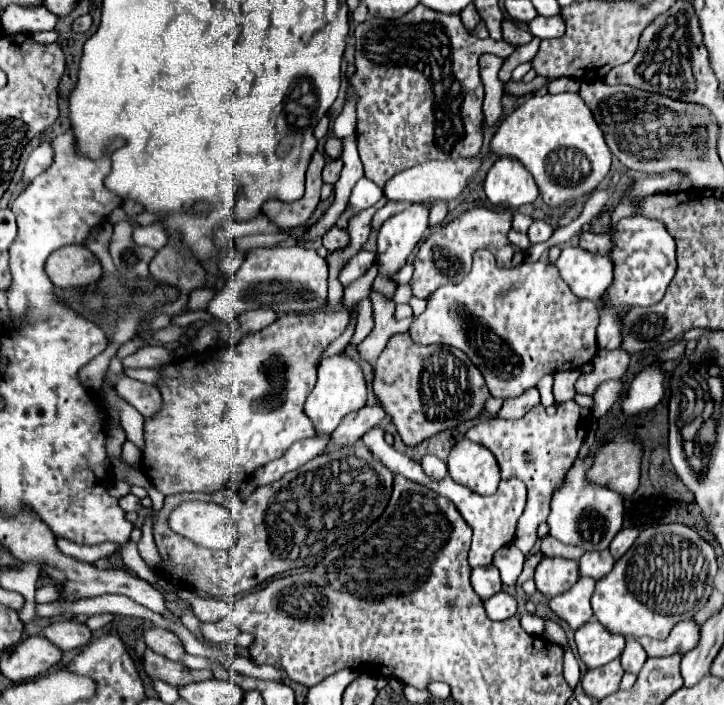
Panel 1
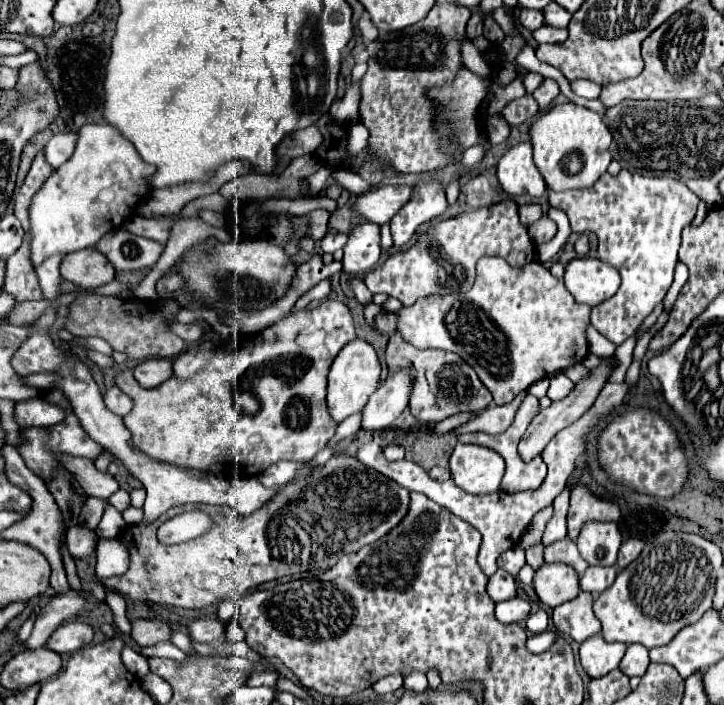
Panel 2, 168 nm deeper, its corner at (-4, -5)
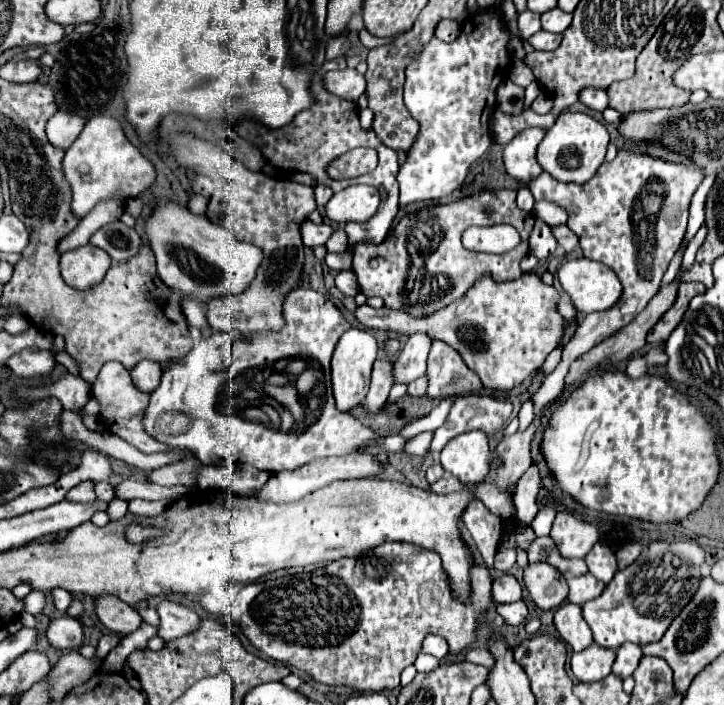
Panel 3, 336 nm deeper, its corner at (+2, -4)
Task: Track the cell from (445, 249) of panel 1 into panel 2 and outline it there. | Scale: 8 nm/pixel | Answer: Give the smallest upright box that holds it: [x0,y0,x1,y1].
[364,199,534,305]

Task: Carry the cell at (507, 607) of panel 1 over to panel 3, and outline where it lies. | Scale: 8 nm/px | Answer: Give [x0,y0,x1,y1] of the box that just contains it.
[496,600,528,626]

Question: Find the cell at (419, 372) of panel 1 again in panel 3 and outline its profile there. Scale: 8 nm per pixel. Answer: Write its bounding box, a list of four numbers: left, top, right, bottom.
[426,342,482,398]

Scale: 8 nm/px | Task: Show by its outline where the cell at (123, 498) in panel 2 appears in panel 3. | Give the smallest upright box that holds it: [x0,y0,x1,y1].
[94,482,114,504]

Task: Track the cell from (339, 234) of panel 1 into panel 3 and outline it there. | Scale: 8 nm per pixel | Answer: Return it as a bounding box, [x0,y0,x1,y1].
[302,220,334,248]

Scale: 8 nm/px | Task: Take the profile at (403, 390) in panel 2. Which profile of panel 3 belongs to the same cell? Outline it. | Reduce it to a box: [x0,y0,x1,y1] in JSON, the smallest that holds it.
[394,334,432,384]

